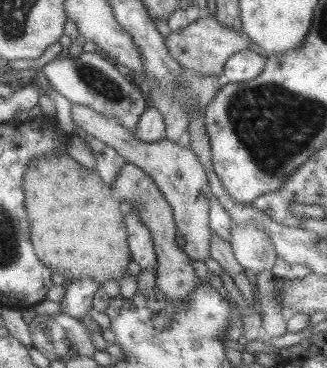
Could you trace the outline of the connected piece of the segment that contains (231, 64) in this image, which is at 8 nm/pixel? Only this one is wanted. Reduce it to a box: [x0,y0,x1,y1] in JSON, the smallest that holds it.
[221,49,266,83]

